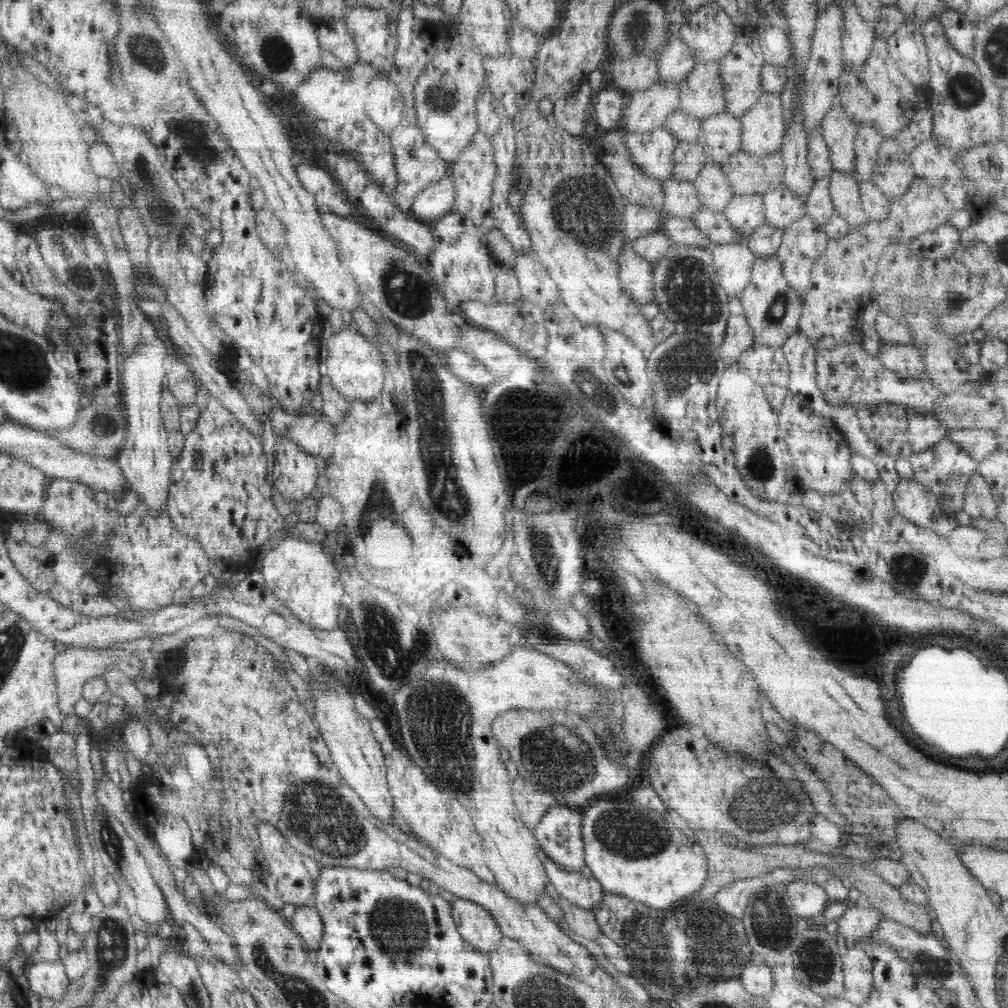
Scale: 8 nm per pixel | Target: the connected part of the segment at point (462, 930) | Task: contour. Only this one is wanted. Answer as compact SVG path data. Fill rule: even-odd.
M451 898L452 917L458 933L477 951L488 954L503 933L483 906L463 898Z

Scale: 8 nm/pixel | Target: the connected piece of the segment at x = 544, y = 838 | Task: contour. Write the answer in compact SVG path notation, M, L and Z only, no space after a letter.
M558 802L546 811L532 831L537 846L550 860L569 871L578 871L585 865L581 823L580 812Z

